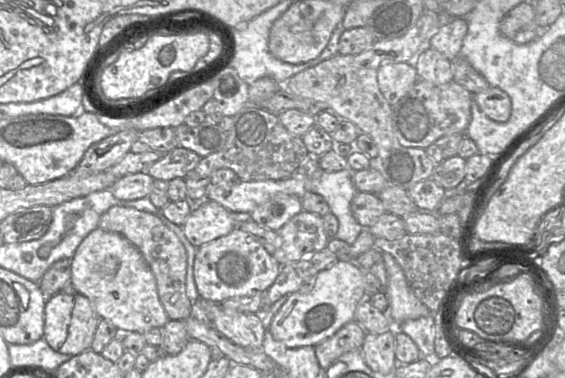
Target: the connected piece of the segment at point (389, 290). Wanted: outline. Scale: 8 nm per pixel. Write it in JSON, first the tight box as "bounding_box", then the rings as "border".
{"bounding_box":[382,252,434,325],"border":[[[383,252],[382,260],[387,273],[384,289],[388,299],[387,314],[393,325],[400,325],[405,320],[434,315],[415,295],[395,258]]]}

